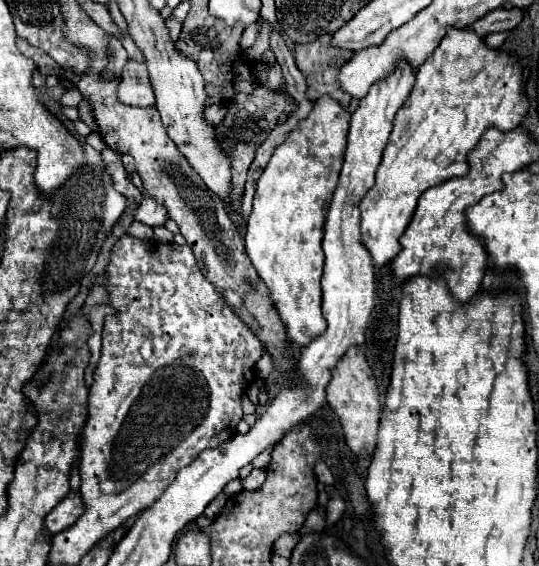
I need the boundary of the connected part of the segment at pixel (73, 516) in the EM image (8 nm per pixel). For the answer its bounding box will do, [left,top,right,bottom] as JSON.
[45,493,83,537]

